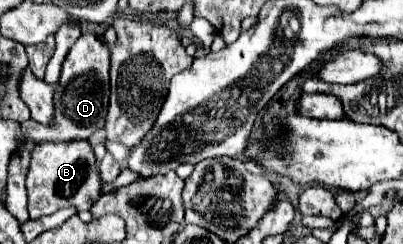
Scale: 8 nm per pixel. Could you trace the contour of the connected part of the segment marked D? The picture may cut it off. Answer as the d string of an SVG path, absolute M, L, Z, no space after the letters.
M82 34L62 64L62 76L54 90L54 118L50 124L22 124L28 140L90 138L104 126L110 102L110 58L108 46L94 34Z

